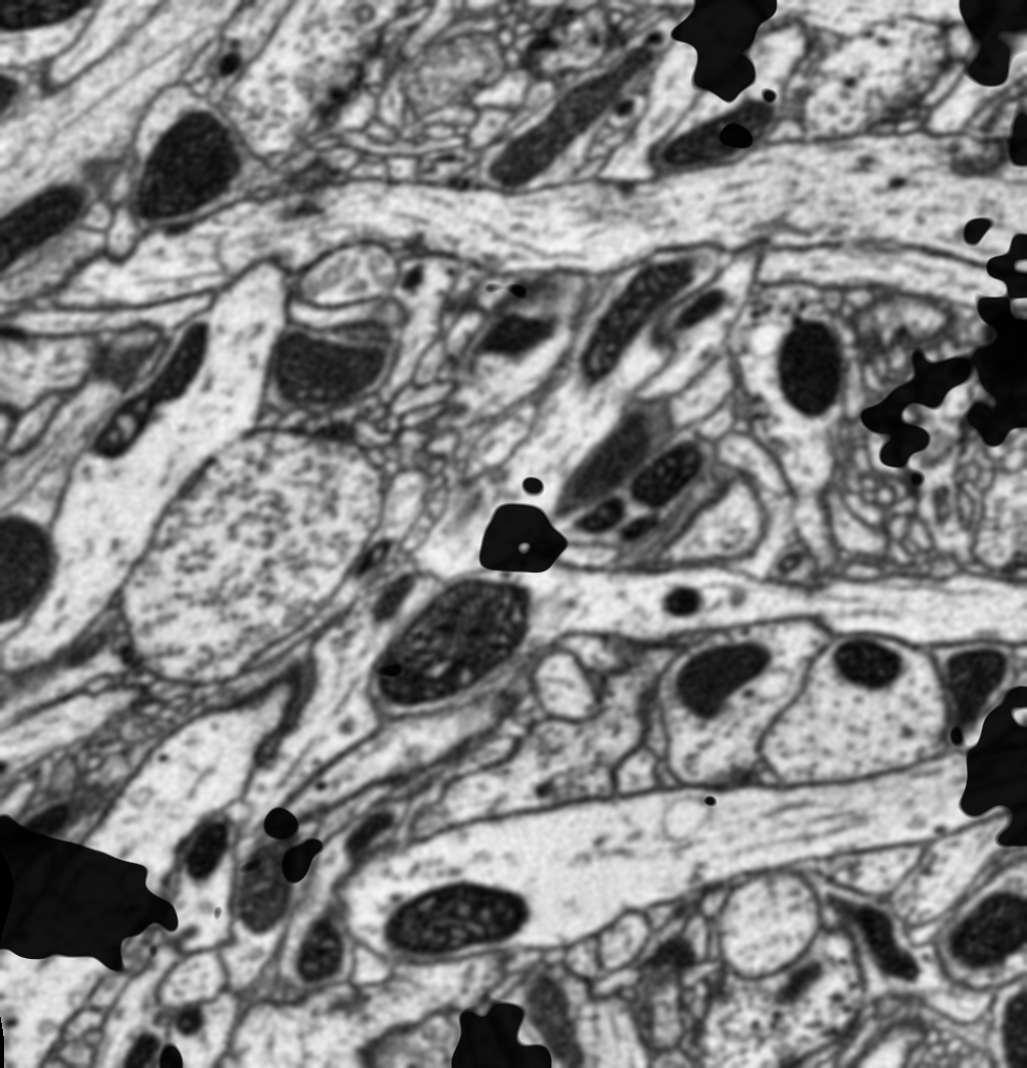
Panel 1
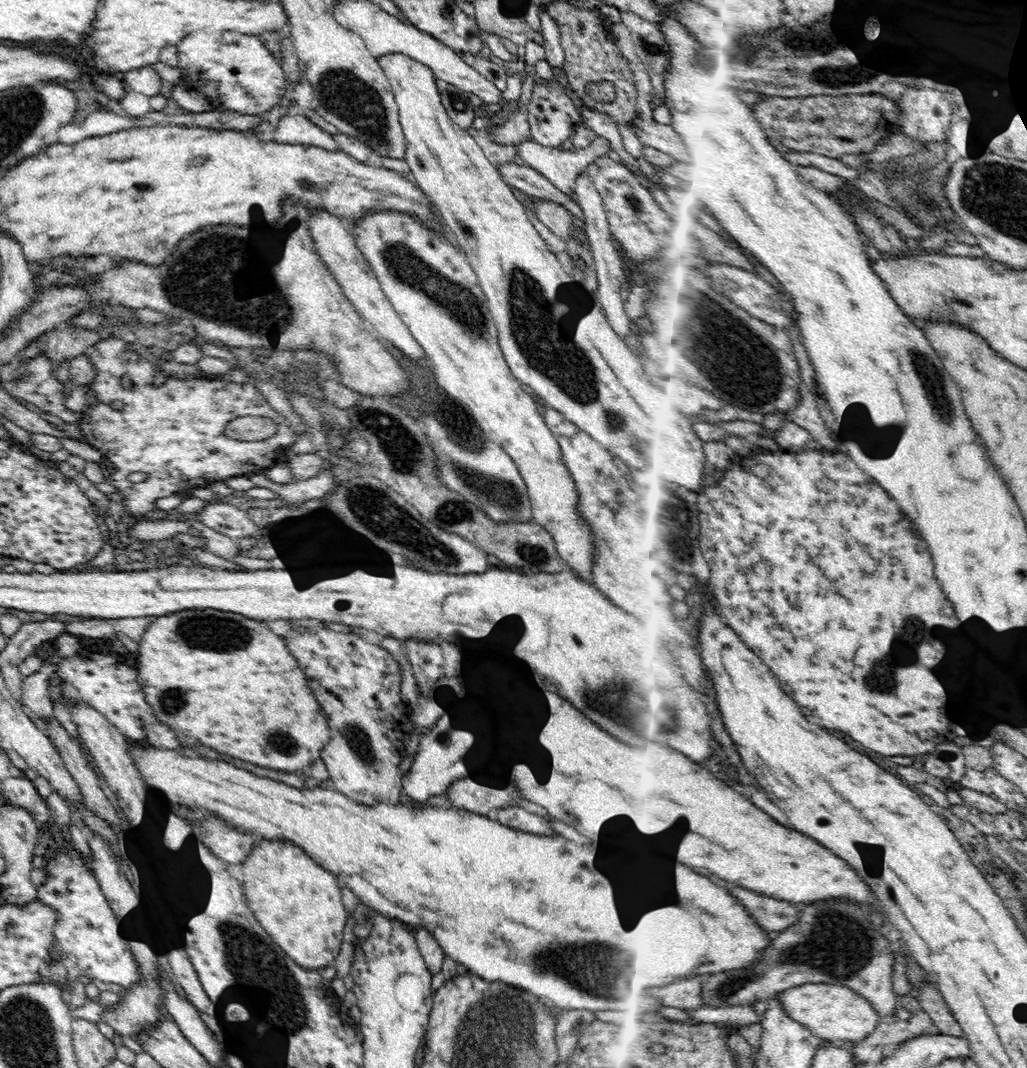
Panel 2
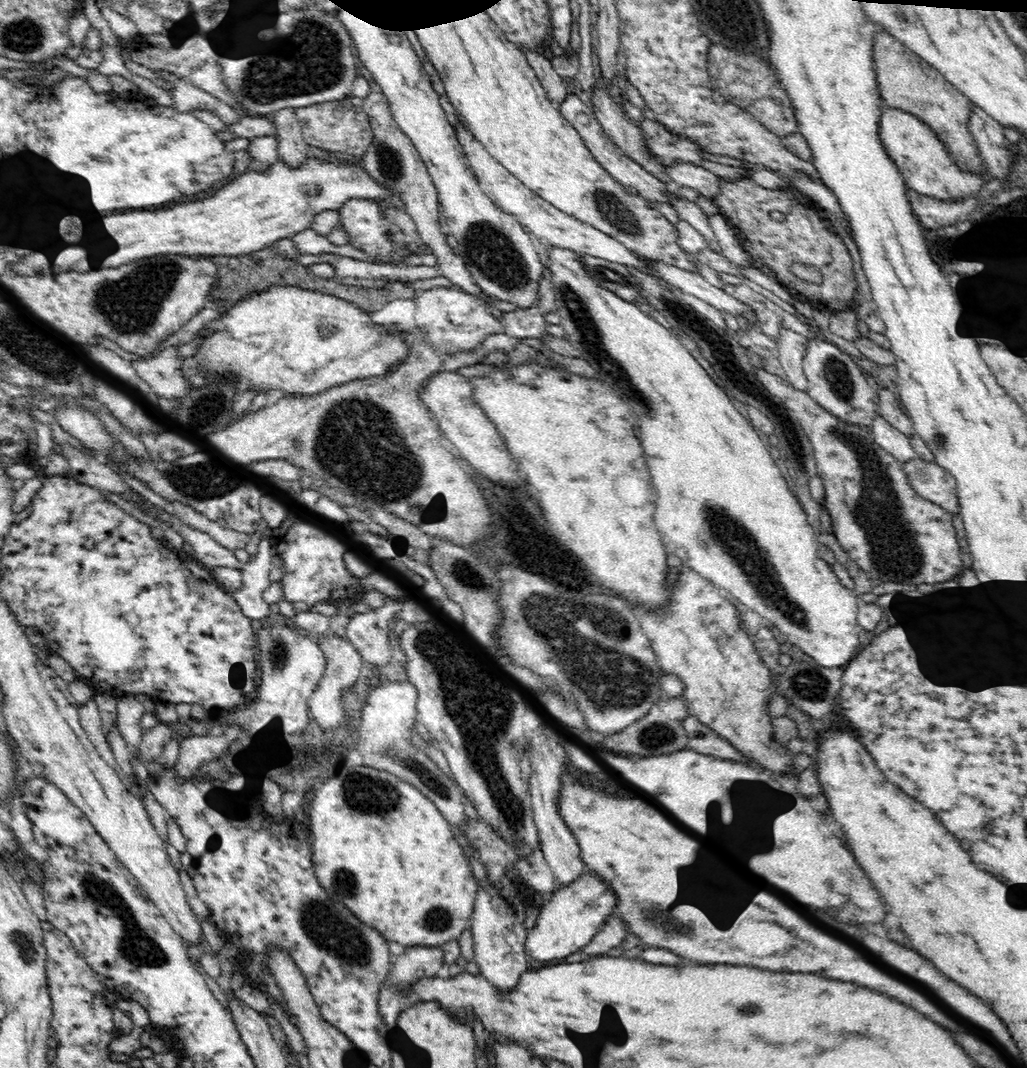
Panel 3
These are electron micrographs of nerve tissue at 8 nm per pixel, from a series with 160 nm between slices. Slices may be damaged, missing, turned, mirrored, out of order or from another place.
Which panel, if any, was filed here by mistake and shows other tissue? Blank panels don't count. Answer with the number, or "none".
none

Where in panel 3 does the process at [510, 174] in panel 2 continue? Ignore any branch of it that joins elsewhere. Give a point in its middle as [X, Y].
[905, 540]

